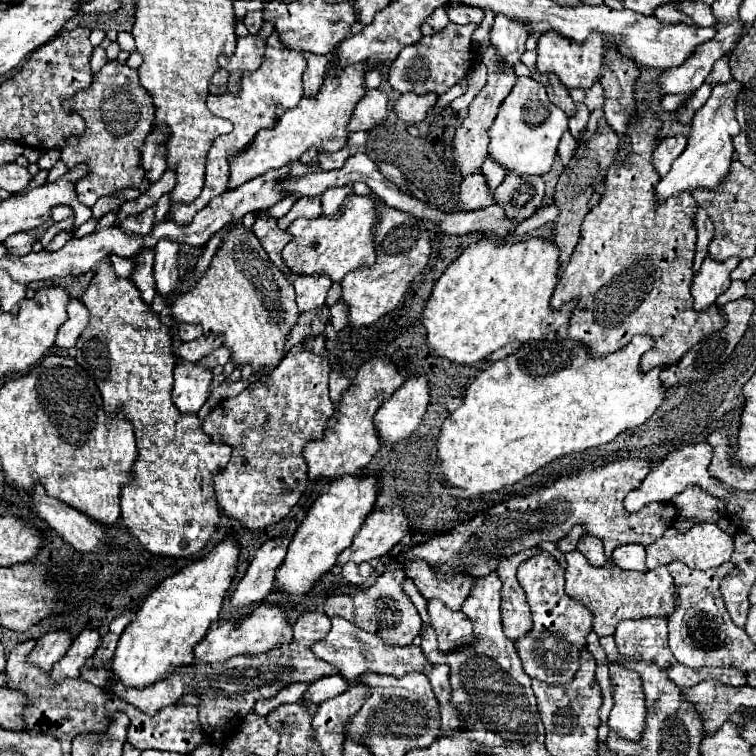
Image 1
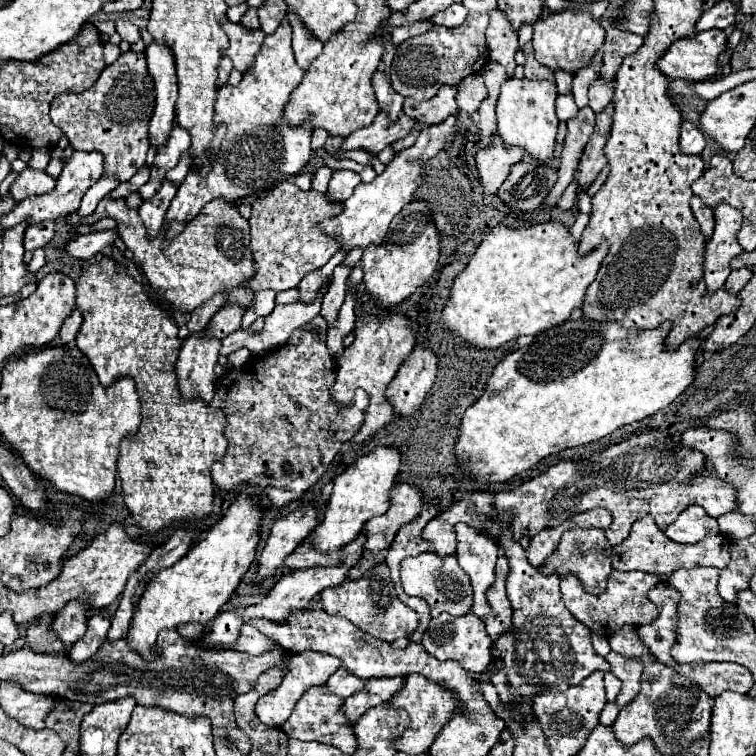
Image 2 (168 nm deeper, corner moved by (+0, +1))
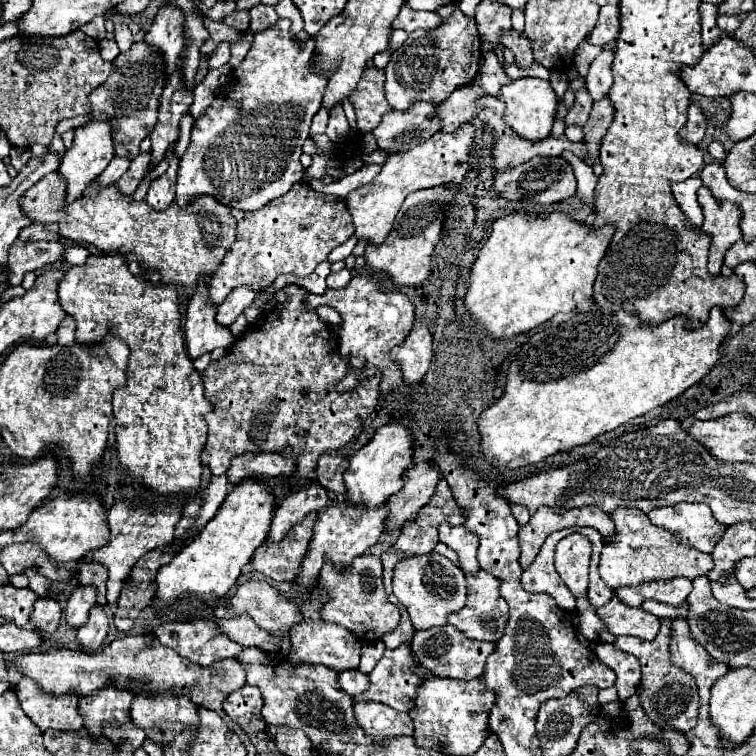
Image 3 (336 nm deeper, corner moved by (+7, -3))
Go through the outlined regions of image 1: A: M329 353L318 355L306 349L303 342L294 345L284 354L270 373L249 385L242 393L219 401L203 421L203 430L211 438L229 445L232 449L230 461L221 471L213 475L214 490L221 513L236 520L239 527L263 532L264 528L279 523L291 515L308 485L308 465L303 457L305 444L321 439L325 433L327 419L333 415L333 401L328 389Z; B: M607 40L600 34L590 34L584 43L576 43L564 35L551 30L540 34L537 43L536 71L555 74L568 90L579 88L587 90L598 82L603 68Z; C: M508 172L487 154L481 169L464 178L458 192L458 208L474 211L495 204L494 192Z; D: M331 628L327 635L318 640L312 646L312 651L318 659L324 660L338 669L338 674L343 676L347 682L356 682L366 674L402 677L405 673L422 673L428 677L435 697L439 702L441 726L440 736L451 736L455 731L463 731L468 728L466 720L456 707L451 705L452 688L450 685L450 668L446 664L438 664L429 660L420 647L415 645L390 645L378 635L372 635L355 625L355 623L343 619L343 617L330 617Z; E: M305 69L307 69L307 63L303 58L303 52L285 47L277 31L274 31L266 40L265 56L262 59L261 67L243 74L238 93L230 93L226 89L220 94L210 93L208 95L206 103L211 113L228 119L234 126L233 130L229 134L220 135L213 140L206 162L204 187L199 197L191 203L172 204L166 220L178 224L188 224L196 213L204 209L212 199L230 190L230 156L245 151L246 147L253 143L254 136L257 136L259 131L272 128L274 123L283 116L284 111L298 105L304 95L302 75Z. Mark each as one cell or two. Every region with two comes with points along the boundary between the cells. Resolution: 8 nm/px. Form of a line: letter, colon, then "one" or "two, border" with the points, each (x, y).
A: one
B: one
C: two, border (481, 170), (485, 178), (485, 184), (493, 192)
D: one
E: one

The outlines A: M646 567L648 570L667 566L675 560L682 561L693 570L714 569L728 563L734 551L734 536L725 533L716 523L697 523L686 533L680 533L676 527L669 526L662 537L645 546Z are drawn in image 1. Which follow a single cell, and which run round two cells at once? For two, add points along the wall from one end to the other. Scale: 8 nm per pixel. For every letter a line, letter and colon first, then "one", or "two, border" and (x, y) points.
A: one

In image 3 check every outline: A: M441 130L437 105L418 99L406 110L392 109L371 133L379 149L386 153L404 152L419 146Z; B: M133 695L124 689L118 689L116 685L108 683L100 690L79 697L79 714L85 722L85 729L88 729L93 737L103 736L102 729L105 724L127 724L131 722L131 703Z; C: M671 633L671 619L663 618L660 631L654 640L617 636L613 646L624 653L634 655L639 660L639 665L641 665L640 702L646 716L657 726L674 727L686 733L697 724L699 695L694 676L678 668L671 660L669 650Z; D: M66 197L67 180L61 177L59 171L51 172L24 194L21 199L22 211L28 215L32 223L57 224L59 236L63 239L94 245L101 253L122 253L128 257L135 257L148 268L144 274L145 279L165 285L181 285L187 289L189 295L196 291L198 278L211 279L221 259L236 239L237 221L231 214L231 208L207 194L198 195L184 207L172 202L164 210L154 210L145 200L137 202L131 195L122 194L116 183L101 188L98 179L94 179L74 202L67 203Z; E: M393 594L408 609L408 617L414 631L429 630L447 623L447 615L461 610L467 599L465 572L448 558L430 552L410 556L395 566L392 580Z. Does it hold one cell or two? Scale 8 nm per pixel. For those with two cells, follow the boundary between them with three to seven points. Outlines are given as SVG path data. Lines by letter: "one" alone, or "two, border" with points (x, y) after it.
A: one
B: one
C: one
D: one
E: one

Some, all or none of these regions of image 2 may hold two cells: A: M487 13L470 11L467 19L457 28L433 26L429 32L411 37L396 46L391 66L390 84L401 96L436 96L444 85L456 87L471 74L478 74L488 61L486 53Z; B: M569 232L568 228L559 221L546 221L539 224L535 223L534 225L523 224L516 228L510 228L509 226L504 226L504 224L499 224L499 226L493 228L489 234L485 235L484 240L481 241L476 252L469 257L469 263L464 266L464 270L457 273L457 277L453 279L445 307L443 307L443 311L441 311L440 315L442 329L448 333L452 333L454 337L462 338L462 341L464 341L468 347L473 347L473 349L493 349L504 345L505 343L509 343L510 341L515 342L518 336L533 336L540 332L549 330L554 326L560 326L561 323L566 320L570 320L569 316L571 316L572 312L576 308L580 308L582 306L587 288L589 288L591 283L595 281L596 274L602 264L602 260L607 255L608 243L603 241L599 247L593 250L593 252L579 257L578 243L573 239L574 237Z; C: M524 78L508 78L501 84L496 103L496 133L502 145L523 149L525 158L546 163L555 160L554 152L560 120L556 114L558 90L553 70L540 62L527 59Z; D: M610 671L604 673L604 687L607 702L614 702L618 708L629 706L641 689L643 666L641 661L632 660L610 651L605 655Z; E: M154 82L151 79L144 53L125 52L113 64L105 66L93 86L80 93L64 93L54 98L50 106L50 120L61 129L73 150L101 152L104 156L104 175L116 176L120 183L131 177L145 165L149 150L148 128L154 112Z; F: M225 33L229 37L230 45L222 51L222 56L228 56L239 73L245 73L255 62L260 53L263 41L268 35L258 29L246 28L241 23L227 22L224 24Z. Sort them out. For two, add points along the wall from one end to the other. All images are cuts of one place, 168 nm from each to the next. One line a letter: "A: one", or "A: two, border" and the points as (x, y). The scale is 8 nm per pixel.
A: one
B: one
C: two, border (525, 77), (549, 79), (553, 83)
D: two, border (610, 670), (620, 682), (620, 688), (614, 697), (614, 701)
E: one
F: one

